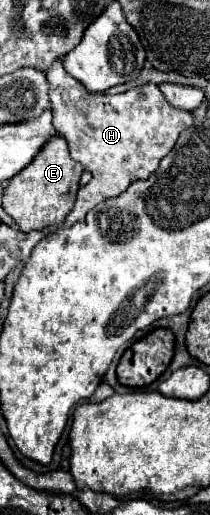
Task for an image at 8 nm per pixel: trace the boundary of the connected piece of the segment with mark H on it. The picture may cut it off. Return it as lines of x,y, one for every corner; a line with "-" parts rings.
56,59
56,63
52,63
50,69
46,69
46,79
48,79
48,85
50,85
52,121
54,121
56,131
60,131
60,135
68,141
70,157
74,161
82,163
82,167
92,173
90,183
80,187
78,197
76,197
76,205
74,205
72,213
66,217
66,221
62,223
62,227
68,229
74,223
84,221
86,213
92,207
96,207
98,203
102,203
106,199
112,199
112,197
118,197
120,193
124,193
132,181
148,179
158,169
158,163
162,161
162,157
166,157
170,153
170,149
174,147
178,135
192,125
192,115
172,107
164,99
164,95
158,89
158,85
152,85
152,83
140,85
140,87
132,87
130,91
124,91
124,93
118,93
118,95
88,93
80,81
76,81
72,75
66,73
62,61
64,59

